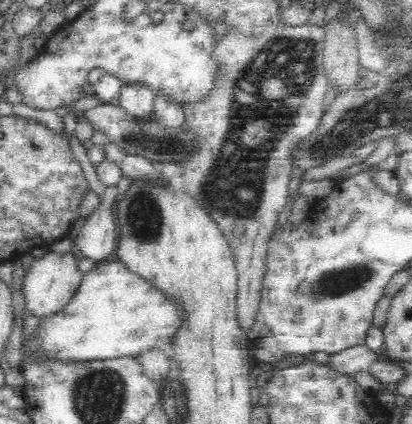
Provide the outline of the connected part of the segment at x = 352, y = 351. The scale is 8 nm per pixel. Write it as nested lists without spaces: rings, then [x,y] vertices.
[[[356,345],[344,351],[330,354],[328,365],[341,374],[354,375],[358,371],[366,371],[370,364],[378,359],[378,355],[366,345]]]

